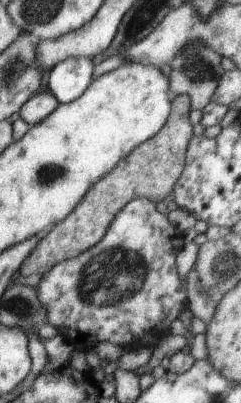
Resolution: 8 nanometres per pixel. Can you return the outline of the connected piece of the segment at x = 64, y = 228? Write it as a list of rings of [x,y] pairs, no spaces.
[[[185,94],[171,98],[170,114],[165,127],[155,137],[150,137],[145,143],[138,145],[137,149],[133,149],[111,173],[101,177],[101,181],[93,185],[93,189],[87,192],[85,199],[77,205],[77,209],[38,241],[35,249],[21,264],[20,275],[33,277],[33,273],[37,273],[37,277],[41,277],[43,273],[50,273],[53,266],[59,262],[77,257],[97,245],[107,233],[113,218],[132,199],[145,198],[157,204],[172,193],[174,185],[183,173],[186,151],[193,136],[192,125],[189,122],[192,111],[190,101],[189,95]]]

